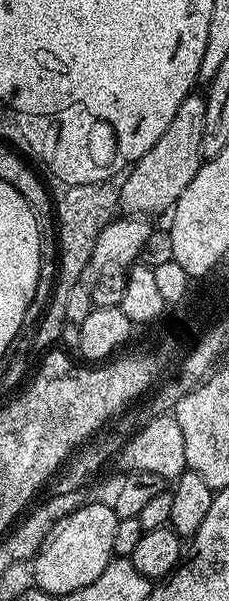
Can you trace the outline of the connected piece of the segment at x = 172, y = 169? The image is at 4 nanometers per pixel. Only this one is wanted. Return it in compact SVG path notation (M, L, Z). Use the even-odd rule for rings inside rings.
M192 91L180 103L176 115L172 115L172 123L168 123L164 135L156 139L152 151L138 161L133 162L128 179L122 187L118 205L126 215L141 215L143 218L153 218L153 213L173 210L180 199L184 187L192 183L196 171L204 160L200 151L200 131L204 131L204 107L206 98L201 92Z

